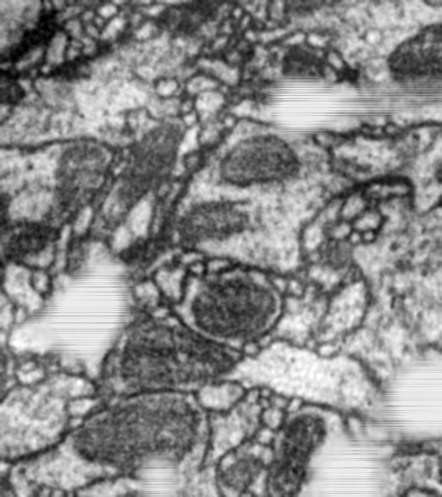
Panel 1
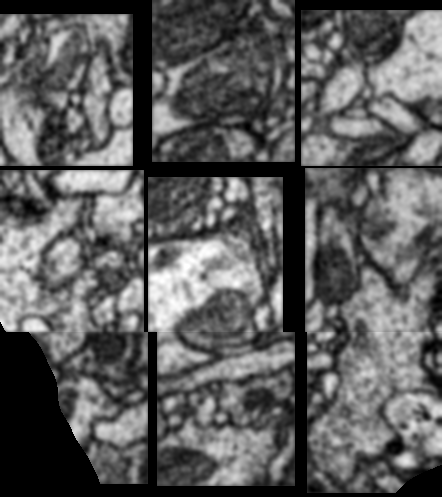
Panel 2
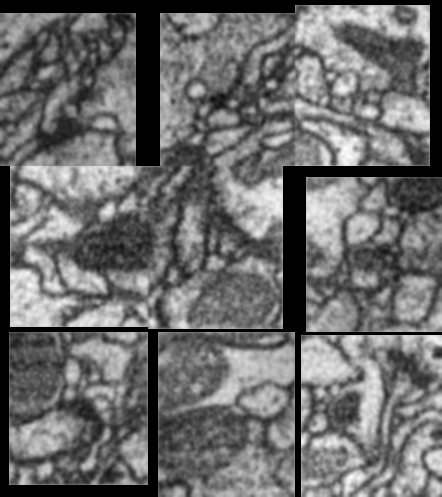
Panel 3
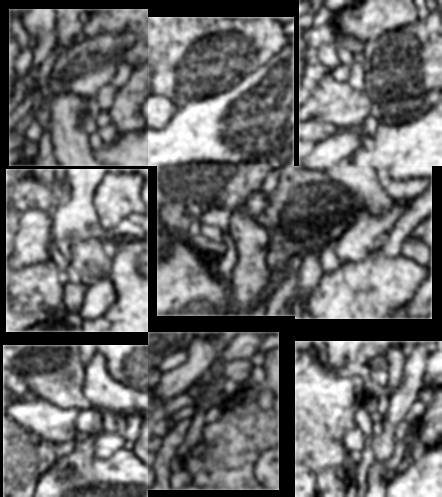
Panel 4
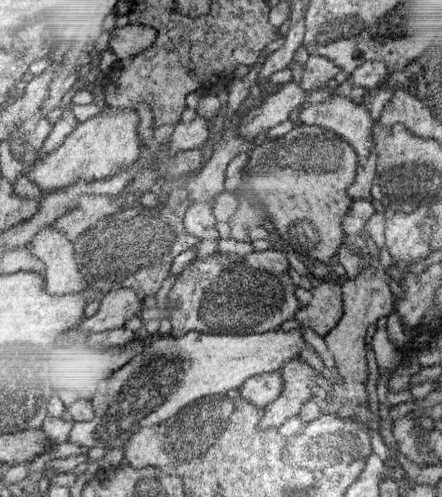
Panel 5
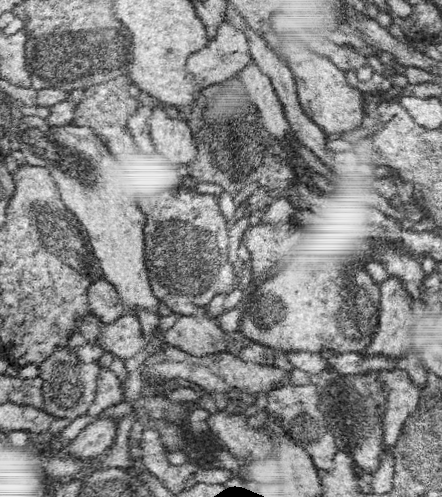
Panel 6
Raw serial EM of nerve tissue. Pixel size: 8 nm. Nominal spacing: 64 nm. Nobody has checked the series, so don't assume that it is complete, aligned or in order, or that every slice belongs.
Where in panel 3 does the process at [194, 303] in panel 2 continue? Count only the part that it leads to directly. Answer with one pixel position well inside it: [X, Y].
[271, 190]

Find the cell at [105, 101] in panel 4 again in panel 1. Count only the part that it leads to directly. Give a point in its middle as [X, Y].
[272, 418]

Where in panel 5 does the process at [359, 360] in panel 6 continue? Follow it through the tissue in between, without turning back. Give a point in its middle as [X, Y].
[363, 185]

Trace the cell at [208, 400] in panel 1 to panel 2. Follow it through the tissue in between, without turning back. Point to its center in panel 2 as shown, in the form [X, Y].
[124, 105]

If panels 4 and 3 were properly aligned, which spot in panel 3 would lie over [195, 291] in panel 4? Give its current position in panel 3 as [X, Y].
[253, 185]

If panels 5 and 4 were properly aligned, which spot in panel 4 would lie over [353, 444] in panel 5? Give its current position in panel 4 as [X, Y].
[56, 80]

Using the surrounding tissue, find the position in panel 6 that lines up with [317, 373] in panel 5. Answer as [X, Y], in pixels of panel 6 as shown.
[128, 346]

